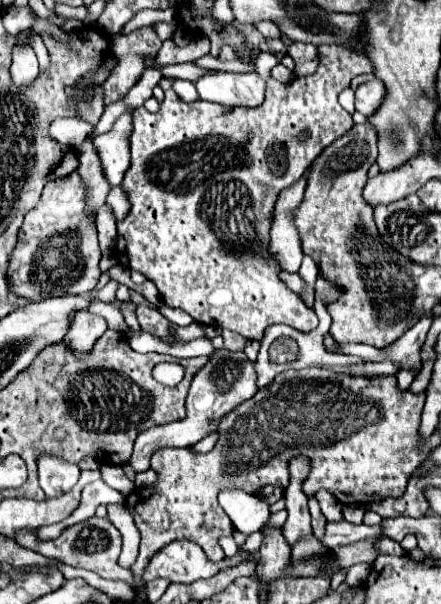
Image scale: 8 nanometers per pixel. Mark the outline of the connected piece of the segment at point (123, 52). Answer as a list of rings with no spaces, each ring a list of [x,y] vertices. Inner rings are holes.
[[[154,25],[140,27],[130,35],[112,37],[112,53],[120,59],[112,75],[104,81],[104,105],[124,99],[130,87],[140,79],[146,57],[156,57],[162,41],[158,39]]]

